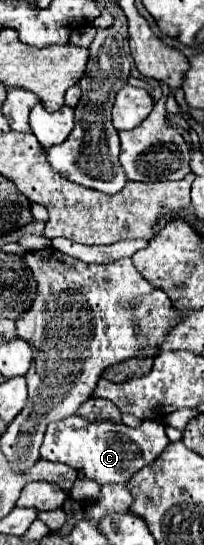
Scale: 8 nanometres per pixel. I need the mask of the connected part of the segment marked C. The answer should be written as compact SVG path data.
M70 415L62 421L48 425L44 443L40 447L42 459L66 463L74 469L82 469L86 477L102 483L126 483L142 467L150 465L168 445L164 425L154 419L142 421L138 427L128 427L116 421L88 421L80 415Z

